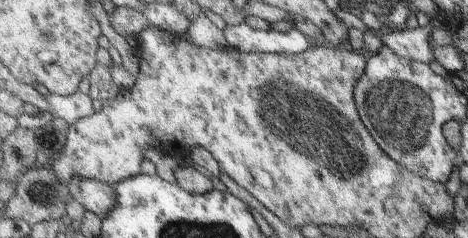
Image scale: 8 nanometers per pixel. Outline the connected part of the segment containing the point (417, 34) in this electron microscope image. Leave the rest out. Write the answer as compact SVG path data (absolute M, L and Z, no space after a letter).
M430 26L416 27L413 30L385 32L382 33L382 38L384 45L402 58L420 61L429 66L432 61L436 61L431 32Z

